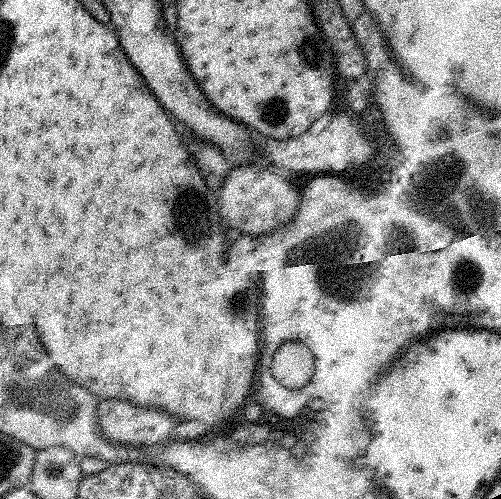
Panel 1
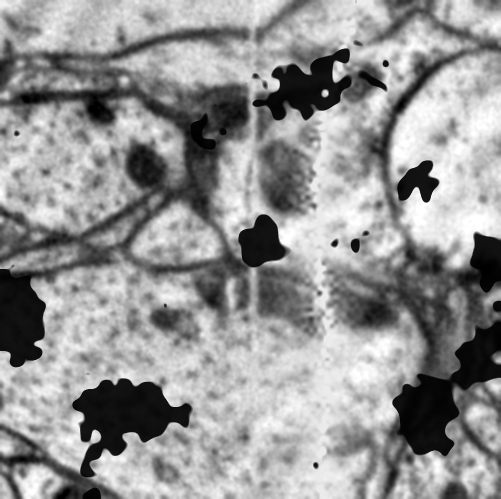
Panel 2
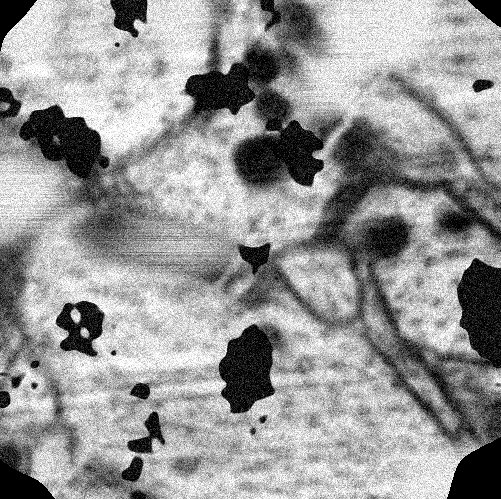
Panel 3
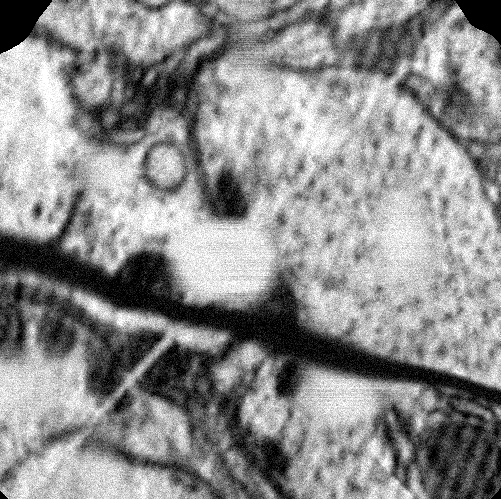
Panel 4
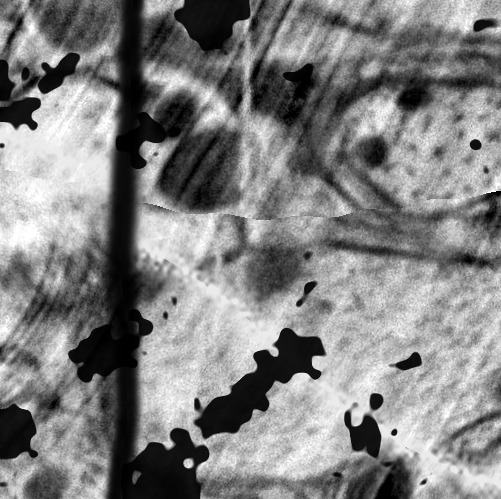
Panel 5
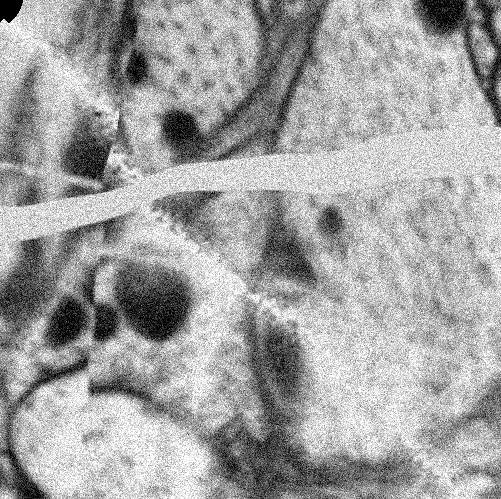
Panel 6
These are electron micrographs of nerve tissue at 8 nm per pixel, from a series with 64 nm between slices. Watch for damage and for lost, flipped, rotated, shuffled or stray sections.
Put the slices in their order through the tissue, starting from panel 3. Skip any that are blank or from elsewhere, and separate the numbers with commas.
3, 2, 6, 5, 4, 1

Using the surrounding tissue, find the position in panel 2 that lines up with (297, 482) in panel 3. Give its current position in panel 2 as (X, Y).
(69, 417)

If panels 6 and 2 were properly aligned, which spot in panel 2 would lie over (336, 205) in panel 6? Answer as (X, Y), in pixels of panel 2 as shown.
(145, 319)

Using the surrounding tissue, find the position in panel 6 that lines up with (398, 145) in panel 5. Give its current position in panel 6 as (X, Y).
(177, 92)

